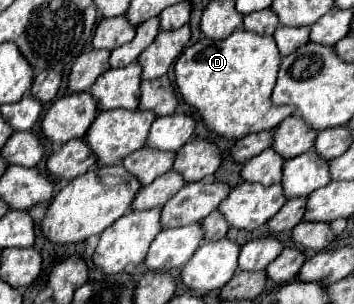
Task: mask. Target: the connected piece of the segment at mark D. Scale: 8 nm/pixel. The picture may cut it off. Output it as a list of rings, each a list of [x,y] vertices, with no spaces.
[[[240,29],[220,41],[200,39],[186,47],[174,65],[176,87],[210,131],[236,141],[250,133],[276,129],[296,111],[292,105],[274,105],[270,99],[280,61],[274,37]]]

